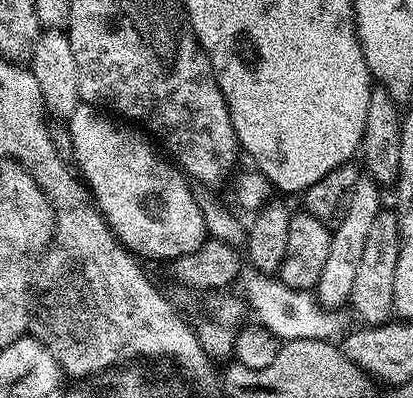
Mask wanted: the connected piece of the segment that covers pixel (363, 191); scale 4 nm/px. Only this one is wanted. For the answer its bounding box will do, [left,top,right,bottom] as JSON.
[316,178,383,310]

